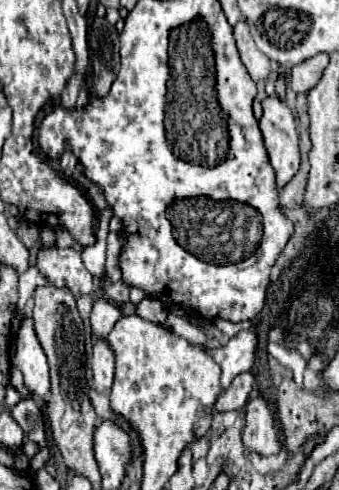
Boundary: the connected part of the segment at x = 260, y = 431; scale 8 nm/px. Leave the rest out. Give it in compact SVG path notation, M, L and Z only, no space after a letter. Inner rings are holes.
M252 398L246 404L246 426L242 430L242 442L246 448L268 456L278 454L278 432L274 428L274 416L264 398Z

